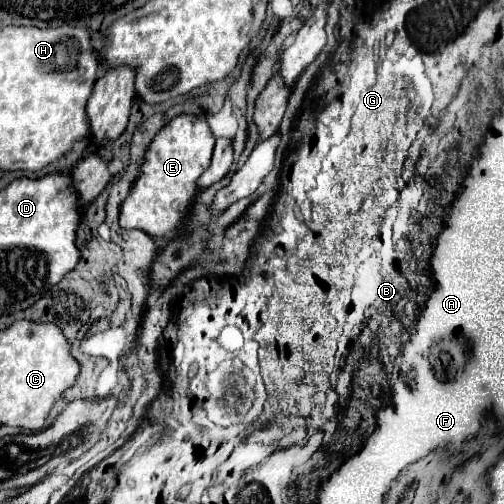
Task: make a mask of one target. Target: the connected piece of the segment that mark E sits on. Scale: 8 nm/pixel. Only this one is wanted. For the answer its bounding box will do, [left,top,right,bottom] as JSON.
[119,115,215,239]

